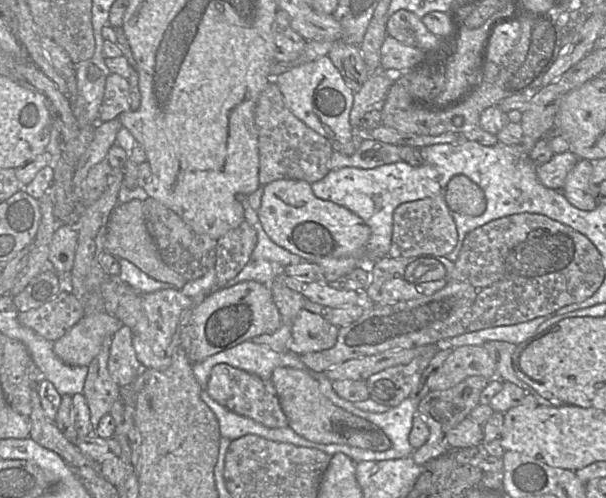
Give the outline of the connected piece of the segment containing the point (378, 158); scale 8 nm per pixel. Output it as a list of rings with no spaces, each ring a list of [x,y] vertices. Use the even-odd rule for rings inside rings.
[[[363,139],[357,151],[350,156],[332,149],[328,169],[329,171],[343,167],[372,169],[399,161],[401,161],[400,146],[373,139]]]

